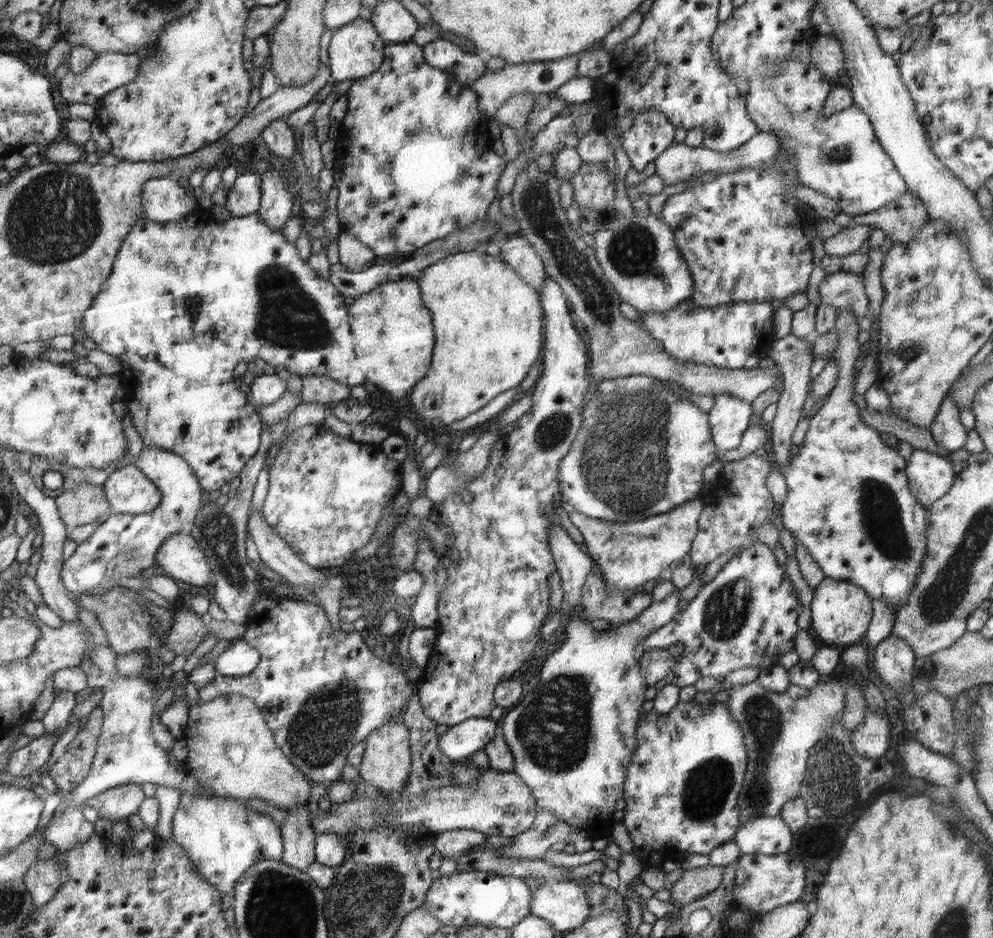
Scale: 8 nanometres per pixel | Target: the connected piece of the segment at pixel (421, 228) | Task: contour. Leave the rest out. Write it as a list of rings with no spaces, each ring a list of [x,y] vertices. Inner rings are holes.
[[[414,41],[402,43],[387,43],[386,60],[375,73],[364,78],[355,80],[352,86],[346,92],[348,97],[348,112],[341,120],[344,124],[344,136],[338,142],[338,148],[335,150],[334,167],[334,189],[337,195],[337,212],[342,232],[352,234],[360,242],[370,247],[378,257],[391,257],[398,255],[407,257],[413,254],[422,246],[429,245],[434,241],[448,237],[448,234],[456,230],[464,229],[484,219],[490,202],[496,198],[496,184],[498,178],[504,170],[504,160],[500,156],[492,156],[488,150],[488,138],[484,136],[486,122],[482,120],[482,114],[478,112],[478,95],[470,86],[456,80],[453,75],[433,67],[426,61],[423,54],[423,47]]]

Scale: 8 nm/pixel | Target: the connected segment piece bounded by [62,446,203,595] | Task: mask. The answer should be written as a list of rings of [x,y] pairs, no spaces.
[[[144,446],[135,458],[138,466],[155,482],[163,495],[161,504],[153,513],[140,515],[114,514],[104,521],[81,544],[68,560],[64,561],[62,578],[64,586],[77,595],[104,587],[119,578],[144,577],[148,571],[157,570],[156,553],[170,535],[187,531],[194,523],[202,506],[202,487],[199,477],[184,457],[160,447]]]

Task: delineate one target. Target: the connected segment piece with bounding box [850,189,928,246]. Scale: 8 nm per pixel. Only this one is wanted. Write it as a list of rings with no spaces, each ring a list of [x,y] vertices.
[[[907,192],[888,203],[875,213],[856,214],[852,216],[852,225],[869,225],[882,229],[884,235],[894,244],[905,246],[926,223],[927,210],[924,201],[916,193]]]

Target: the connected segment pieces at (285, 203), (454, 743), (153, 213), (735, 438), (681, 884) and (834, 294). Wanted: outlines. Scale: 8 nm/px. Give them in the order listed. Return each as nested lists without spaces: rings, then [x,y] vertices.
[[[276,170],[264,172],[261,178],[262,204],[259,214],[271,230],[282,231],[284,224],[292,218],[294,212],[292,193],[288,192],[287,185]]]
[[[472,719],[450,727],[441,739],[443,754],[456,762],[469,760],[495,737],[498,724],[492,719]]]
[[[156,177],[144,182],[143,217],[154,222],[180,221],[196,206],[194,196],[175,179]]]
[[[716,394],[713,397],[714,405],[708,412],[712,438],[722,452],[736,450],[742,444],[743,434],[751,425],[752,405],[730,394]]]
[[[707,865],[686,869],[670,890],[670,902],[680,908],[716,890],[722,883],[724,866]]]
[[[848,270],[828,275],[817,286],[815,294],[820,296],[821,304],[838,309],[850,309],[854,315],[868,314],[868,301],[865,294],[864,277]]]

